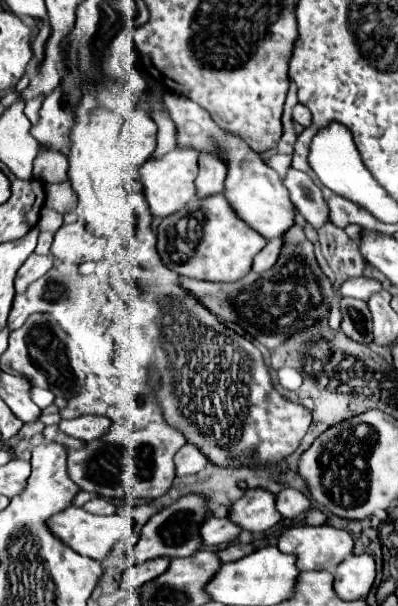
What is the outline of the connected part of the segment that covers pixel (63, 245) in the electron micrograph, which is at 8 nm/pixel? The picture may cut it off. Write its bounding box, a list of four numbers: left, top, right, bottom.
[51,220,101,264]

